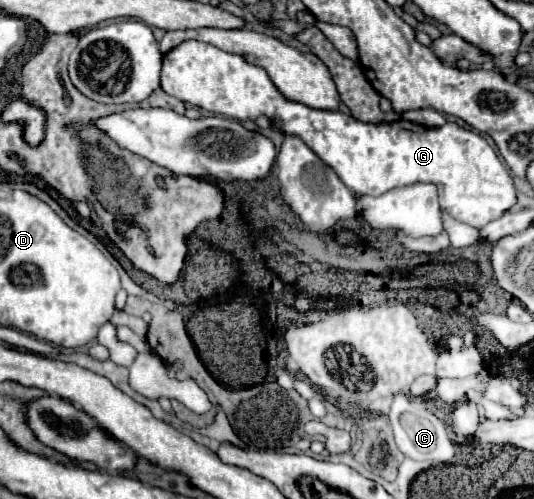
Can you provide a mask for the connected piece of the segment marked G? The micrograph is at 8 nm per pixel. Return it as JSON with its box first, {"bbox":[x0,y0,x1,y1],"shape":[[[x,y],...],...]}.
{"bbox":[162,40,516,228],"shape":[[[186,40],[174,50],[170,50],[164,56],[164,64],[162,64],[162,90],[182,102],[188,102],[202,110],[222,114],[226,118],[234,118],[240,122],[256,120],[260,114],[268,116],[268,120],[274,122],[278,128],[282,128],[284,134],[300,136],[358,196],[364,196],[364,194],[380,196],[386,190],[396,188],[396,186],[430,182],[430,184],[436,184],[438,188],[440,208],[452,218],[464,224],[470,224],[474,228],[482,228],[484,224],[500,218],[504,212],[508,212],[516,204],[516,188],[514,188],[510,170],[500,162],[492,146],[478,132],[460,128],[458,124],[450,124],[450,122],[446,122],[440,128],[428,128],[422,124],[408,122],[404,118],[394,120],[394,122],[384,122],[384,124],[368,124],[340,110],[314,110],[304,104],[286,100],[276,90],[276,86],[270,82],[268,74],[262,68],[252,66],[246,60],[242,60],[242,56],[228,54],[212,44]]]}

